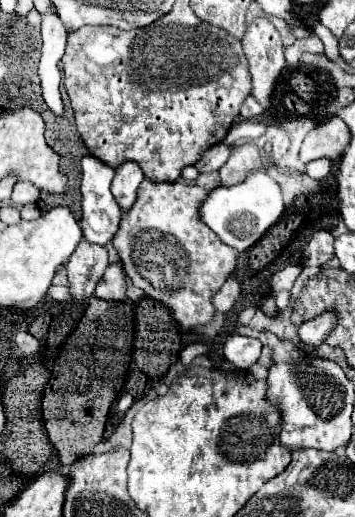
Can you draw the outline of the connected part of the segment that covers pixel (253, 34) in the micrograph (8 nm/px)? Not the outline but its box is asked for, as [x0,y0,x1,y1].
[242,17,286,111]

